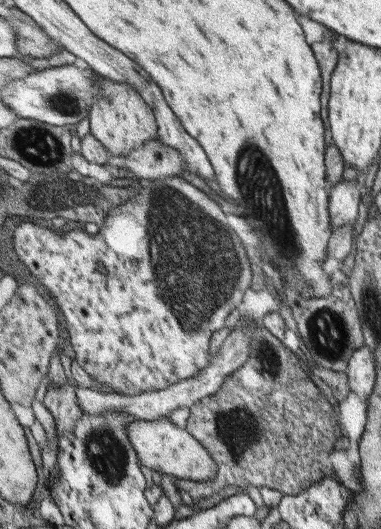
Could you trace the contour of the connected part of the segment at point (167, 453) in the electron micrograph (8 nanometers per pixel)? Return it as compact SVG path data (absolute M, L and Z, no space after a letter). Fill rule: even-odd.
M167 418L158 420L133 420L125 426L133 449L137 451L142 466L159 474L172 474L181 480L210 482L217 477L217 462L205 450L204 443L198 441L185 429L176 426Z

